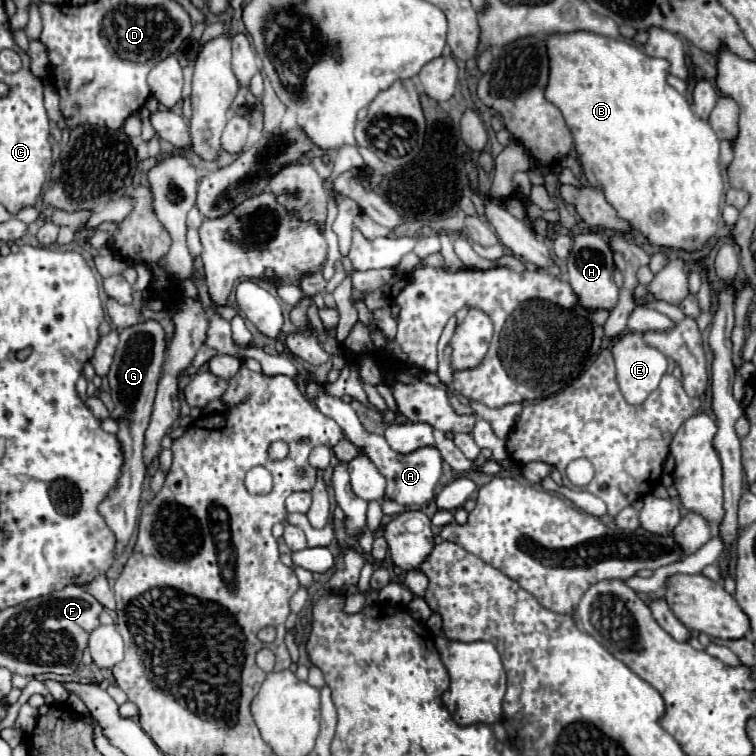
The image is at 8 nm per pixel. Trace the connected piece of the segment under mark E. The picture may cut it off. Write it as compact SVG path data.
M638 332L624 334L620 340L616 340L612 346L612 356L616 362L616 380L628 404L642 404L658 388L662 376L668 372L668 358L654 346L648 346Z

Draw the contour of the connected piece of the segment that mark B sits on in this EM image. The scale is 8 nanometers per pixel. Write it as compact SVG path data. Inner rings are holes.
M594 32L556 34L556 36L548 38L546 44L548 44L548 58L550 58L550 80L546 86L546 100L550 100L552 104L556 104L562 110L564 120L566 120L568 128L572 130L578 160L582 164L588 184L598 188L606 196L608 204L618 212L618 216L622 220L630 222L630 226L636 232L644 234L650 244L664 246L664 248L690 250L690 252L702 250L708 244L708 240L716 234L718 222L720 222L720 202L722 202L722 194L724 194L724 176L722 176L722 166L720 166L720 140L714 134L714 130L710 128L710 124L692 112L688 100L666 82L668 62L646 56L642 52L642 48L638 48L626 40L614 40L614 38L594 34Z

